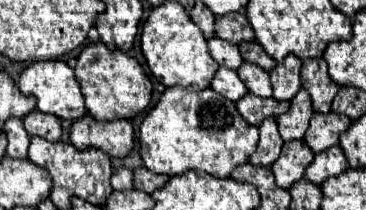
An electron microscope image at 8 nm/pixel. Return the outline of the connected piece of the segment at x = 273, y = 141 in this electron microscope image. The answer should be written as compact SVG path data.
M266 117L258 129L260 129L258 147L256 147L256 151L250 155L248 161L250 161L252 165L270 167L272 161L278 159L284 141L282 141L282 137L280 137L280 133L278 133L278 127L276 127L274 117Z

